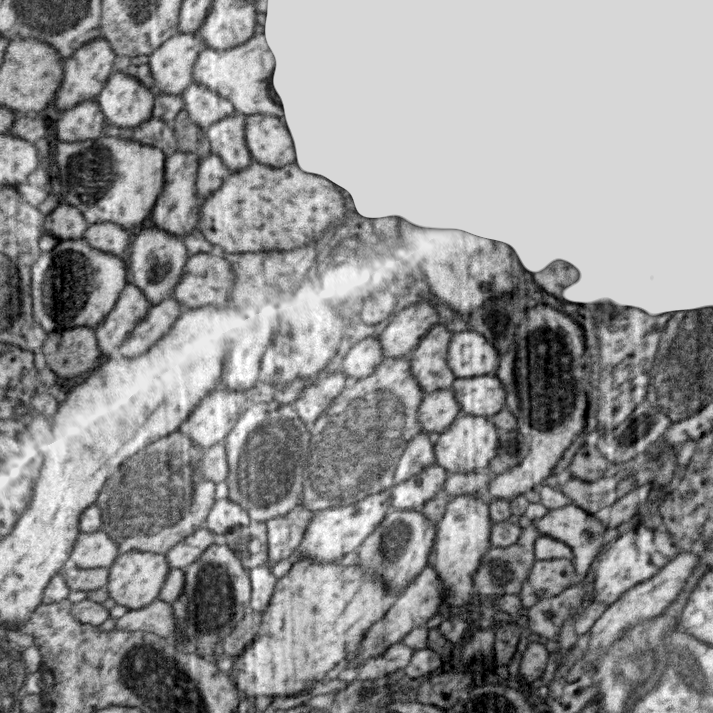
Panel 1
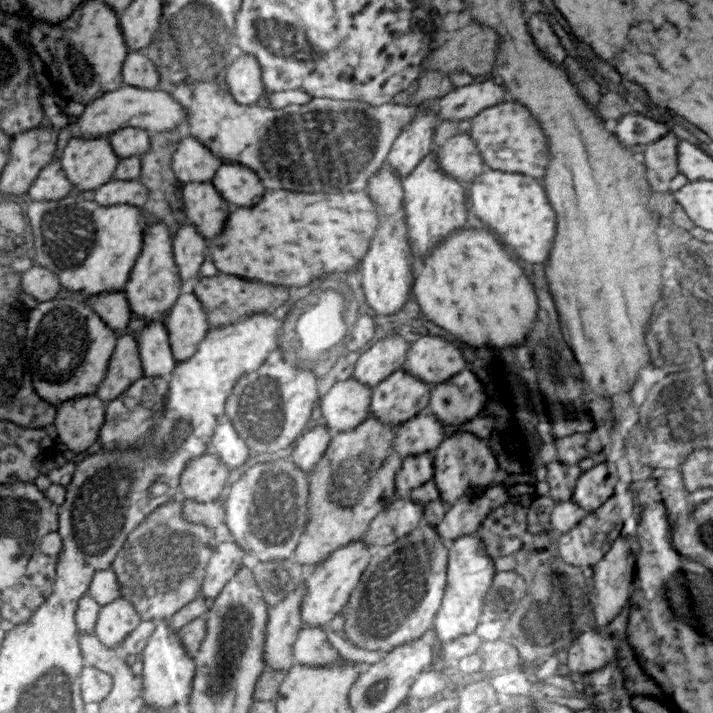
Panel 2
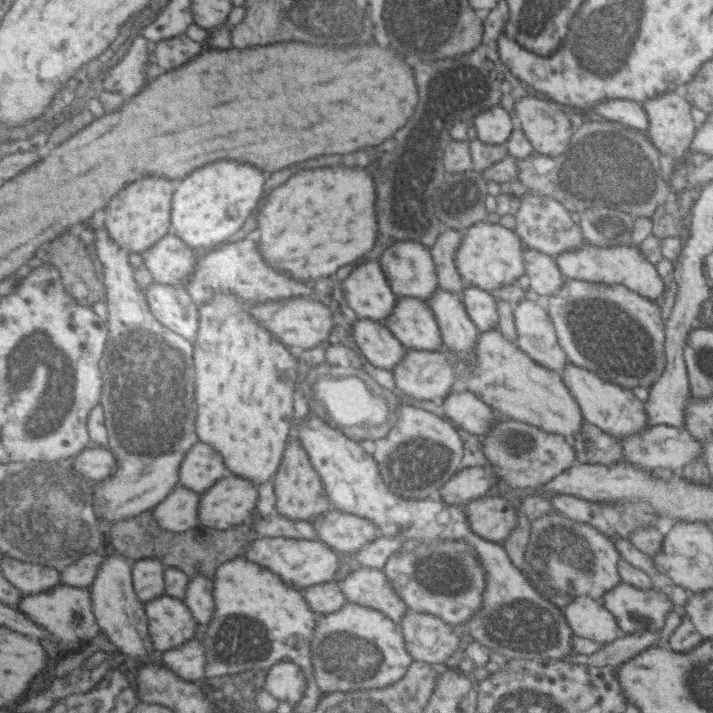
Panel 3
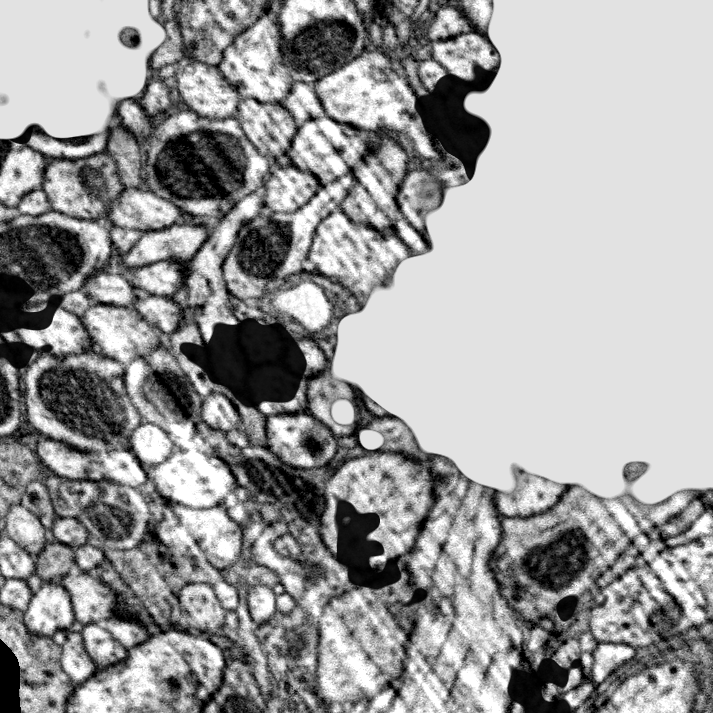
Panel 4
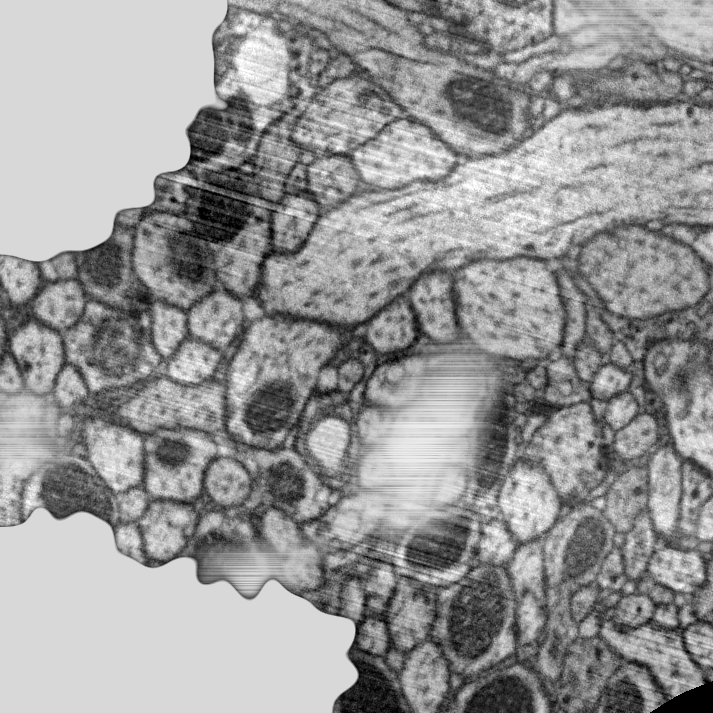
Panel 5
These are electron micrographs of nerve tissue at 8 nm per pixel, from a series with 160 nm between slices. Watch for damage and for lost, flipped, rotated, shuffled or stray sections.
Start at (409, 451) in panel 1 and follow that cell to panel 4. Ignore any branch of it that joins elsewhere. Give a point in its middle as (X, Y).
(217, 410)

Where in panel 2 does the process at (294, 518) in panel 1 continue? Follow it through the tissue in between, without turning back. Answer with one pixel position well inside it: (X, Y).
(283, 621)

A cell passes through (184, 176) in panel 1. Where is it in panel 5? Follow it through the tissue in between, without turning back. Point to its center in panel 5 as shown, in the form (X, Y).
(175, 459)

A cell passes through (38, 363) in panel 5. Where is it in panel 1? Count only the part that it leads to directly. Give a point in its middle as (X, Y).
(125, 101)

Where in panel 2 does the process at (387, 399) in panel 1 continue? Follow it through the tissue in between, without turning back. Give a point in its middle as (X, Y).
(355, 478)

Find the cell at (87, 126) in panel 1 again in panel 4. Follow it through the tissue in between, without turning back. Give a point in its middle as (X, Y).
(449, 22)

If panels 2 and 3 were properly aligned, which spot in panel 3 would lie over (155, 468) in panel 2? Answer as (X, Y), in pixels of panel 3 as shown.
(463, 561)

